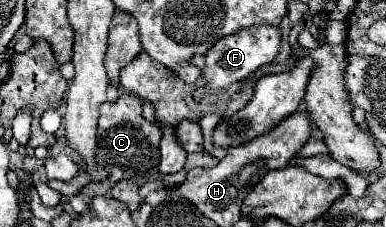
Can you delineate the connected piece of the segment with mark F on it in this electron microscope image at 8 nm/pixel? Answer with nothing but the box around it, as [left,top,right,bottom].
[205,24,281,92]

